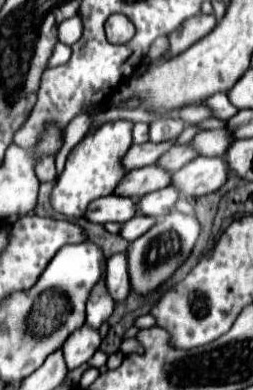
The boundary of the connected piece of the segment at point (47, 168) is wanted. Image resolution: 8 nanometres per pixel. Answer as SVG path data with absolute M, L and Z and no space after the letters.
M44 156L38 160L36 164L36 174L42 182L52 182L56 176L56 168L54 168L54 158L52 156Z

